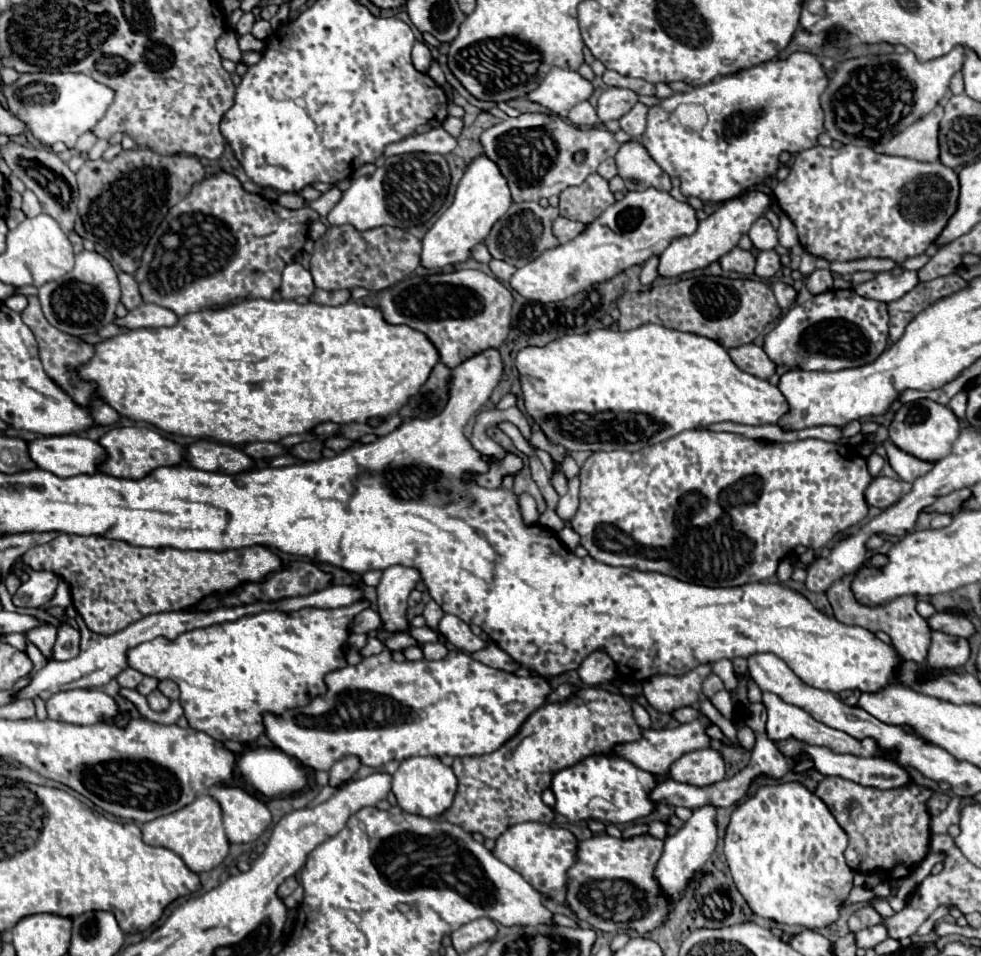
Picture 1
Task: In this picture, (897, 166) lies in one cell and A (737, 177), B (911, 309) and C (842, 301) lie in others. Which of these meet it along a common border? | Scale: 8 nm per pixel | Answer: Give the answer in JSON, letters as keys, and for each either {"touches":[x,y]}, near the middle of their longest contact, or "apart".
{"A":{"touches":[806,149]},"B":"apart","C":"apart"}

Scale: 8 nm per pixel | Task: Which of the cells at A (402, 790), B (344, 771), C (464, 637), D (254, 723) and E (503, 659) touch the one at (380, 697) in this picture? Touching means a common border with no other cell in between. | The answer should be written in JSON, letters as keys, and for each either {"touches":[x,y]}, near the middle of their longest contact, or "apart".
{"A":{"touches":[422,755]},"B":{"touches":[346,757]},"C":{"touches":[464,651]},"D":{"touches":[302,704]},"E":{"touches":[489,665]}}

